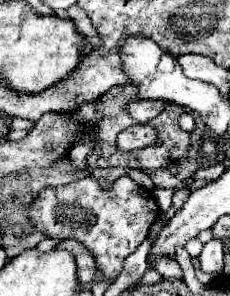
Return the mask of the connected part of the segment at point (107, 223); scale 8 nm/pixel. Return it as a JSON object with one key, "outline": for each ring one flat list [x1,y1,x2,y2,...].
{"outline":[[83,177,61,187,47,187,39,191,29,205,33,229,55,241,77,239,83,243,95,257,95,263,105,279,115,279,121,273,125,257,147,239,149,227,157,217,159,205,151,191,129,177,119,177,109,191,101,189,101,185,91,177]]}

